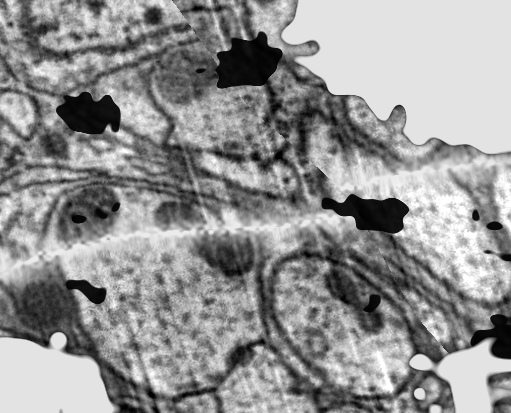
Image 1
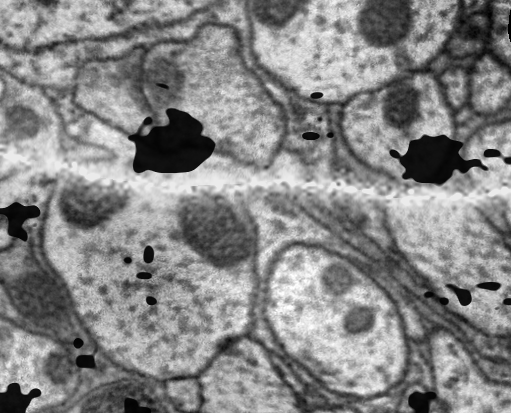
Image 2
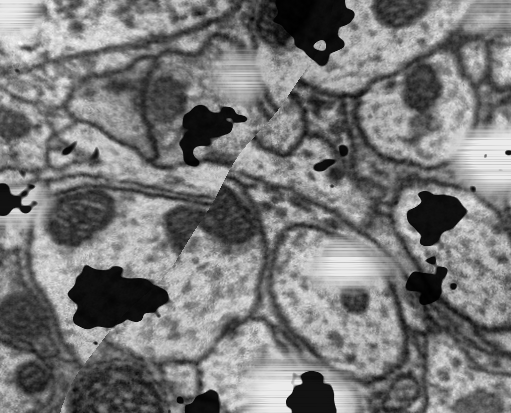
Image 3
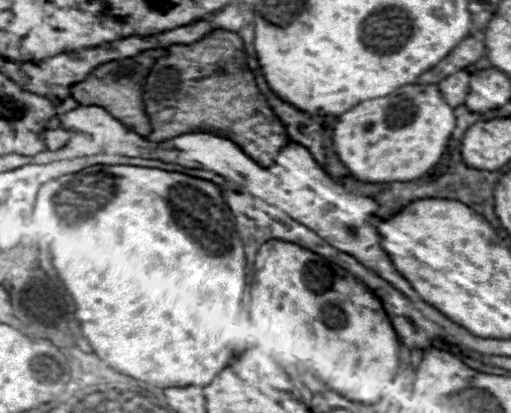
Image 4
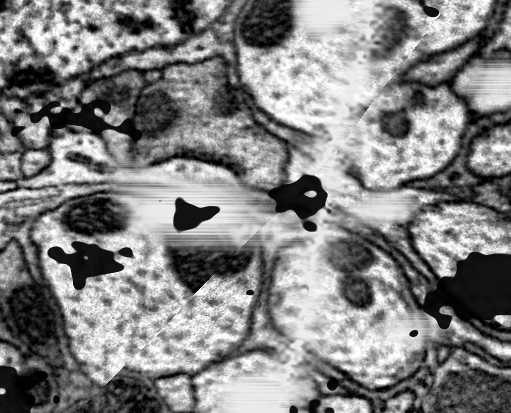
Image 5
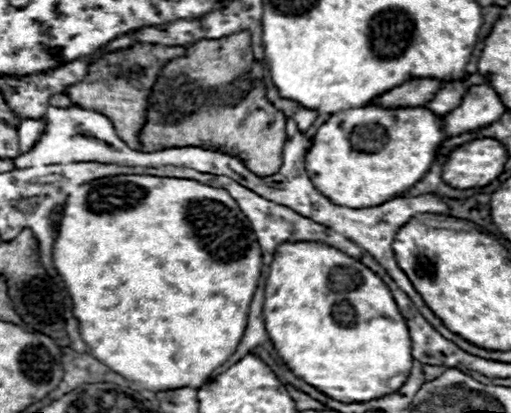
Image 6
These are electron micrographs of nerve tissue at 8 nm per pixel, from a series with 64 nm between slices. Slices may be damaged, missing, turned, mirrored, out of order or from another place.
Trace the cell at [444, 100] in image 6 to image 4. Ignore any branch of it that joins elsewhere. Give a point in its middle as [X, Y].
[454, 89]

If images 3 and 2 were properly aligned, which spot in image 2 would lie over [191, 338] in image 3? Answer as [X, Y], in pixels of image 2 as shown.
[191, 355]

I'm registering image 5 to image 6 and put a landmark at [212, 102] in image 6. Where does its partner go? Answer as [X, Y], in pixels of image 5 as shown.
[193, 118]

